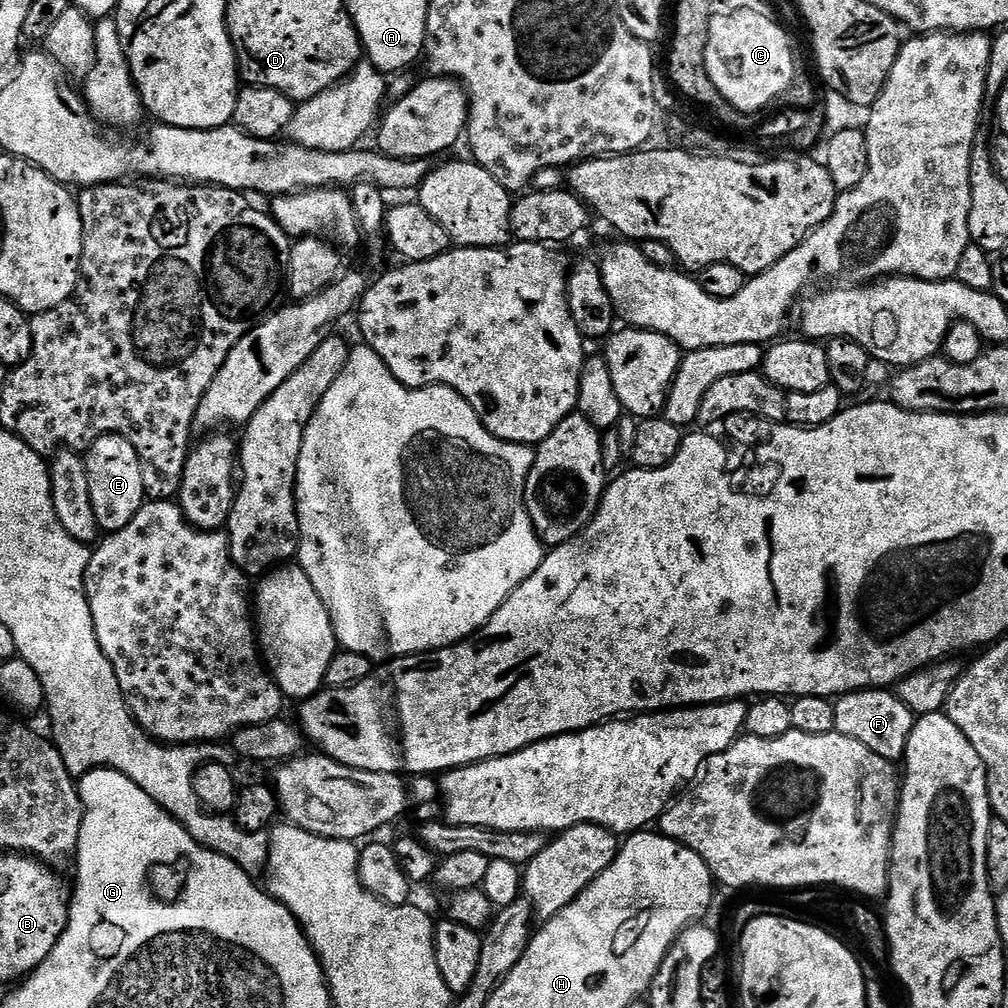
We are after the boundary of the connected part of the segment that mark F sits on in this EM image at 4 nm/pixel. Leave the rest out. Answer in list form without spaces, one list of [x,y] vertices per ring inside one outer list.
[[[865,688],[859,692],[845,692],[835,701],[834,726],[846,738],[862,742],[866,750],[874,750],[882,758],[893,762],[904,759],[904,751],[910,742],[910,734],[917,722],[917,715],[900,701],[895,691],[883,688]]]

